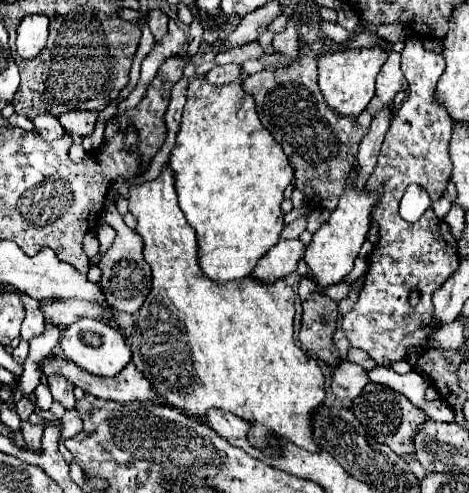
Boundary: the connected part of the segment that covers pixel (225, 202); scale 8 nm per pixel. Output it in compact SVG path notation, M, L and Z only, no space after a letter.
M243 76L223 86L211 86L205 78L189 80L187 104L181 128L169 156L179 208L197 234L197 260L201 272L213 282L233 282L251 276L259 258L279 242L283 230L283 190L293 180L293 168L283 148L261 124L253 98L243 90Z

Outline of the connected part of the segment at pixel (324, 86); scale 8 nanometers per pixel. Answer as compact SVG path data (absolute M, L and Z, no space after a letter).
M349 48L333 56L319 58L319 88L331 110L343 116L359 116L375 94L375 78L387 60L381 48Z

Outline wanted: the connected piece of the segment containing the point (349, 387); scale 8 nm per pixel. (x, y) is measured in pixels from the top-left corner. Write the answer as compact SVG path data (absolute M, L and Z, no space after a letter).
M341 360L339 366L333 370L331 390L337 398L357 398L367 382L369 376L361 366L349 360Z

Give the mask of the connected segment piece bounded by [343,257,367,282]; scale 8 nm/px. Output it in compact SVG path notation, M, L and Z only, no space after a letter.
M357 257L355 260L357 261L354 265L353 270L343 279L344 281L355 282L362 275L365 275L367 271L367 260L361 259L359 257Z

